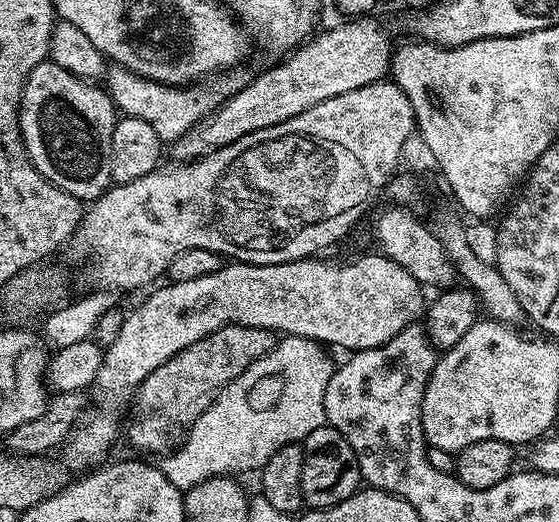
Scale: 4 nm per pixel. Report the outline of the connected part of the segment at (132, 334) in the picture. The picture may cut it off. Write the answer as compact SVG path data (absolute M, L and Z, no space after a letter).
M373 254L374 256L358 256L355 260L346 260L343 264L337 264L334 260L322 260L326 258L307 258L305 260L293 260L292 262L284 262L283 264L244 264L241 262L223 263L212 274L204 274L204 278L195 278L192 282L166 282L161 286L155 287L150 297L143 302L139 308L134 308L129 313L125 313L122 325L120 326L120 334L116 334L116 342L105 345L102 353L102 365L97 374L94 375L94 383L92 385L92 393L94 392L94 405L87 407L82 415L78 417L77 424L74 425L73 432L66 438L64 451L66 451L67 465L74 464L76 466L92 466L103 461L110 452L110 447L117 442L118 436L120 440L120 429L124 424L124 417L127 415L128 409L131 407L132 401L135 399L139 386L144 382L144 378L148 378L148 374L152 374L152 370L156 370L156 366L164 366L164 362L168 362L168 358L172 358L176 354L180 354L180 350L184 350L188 346L192 346L192 342L200 342L200 338L204 338L208 334L212 334L216 330L220 330L229 324L239 324L240 326L252 326L253 328L263 328L275 334L282 336L303 336L309 340L316 340L323 346L331 346L335 344L338 348L350 348L351 353L363 352L369 348L379 348L384 346L384 342L388 342L392 338L396 338L396 334L400 334L400 330L404 330L409 324L415 323L423 315L424 300L422 304L423 285L416 282L416 278L412 278L412 274L408 274L408 270L404 270L404 266L400 266L396 262L392 262L388 257L381 254Z

